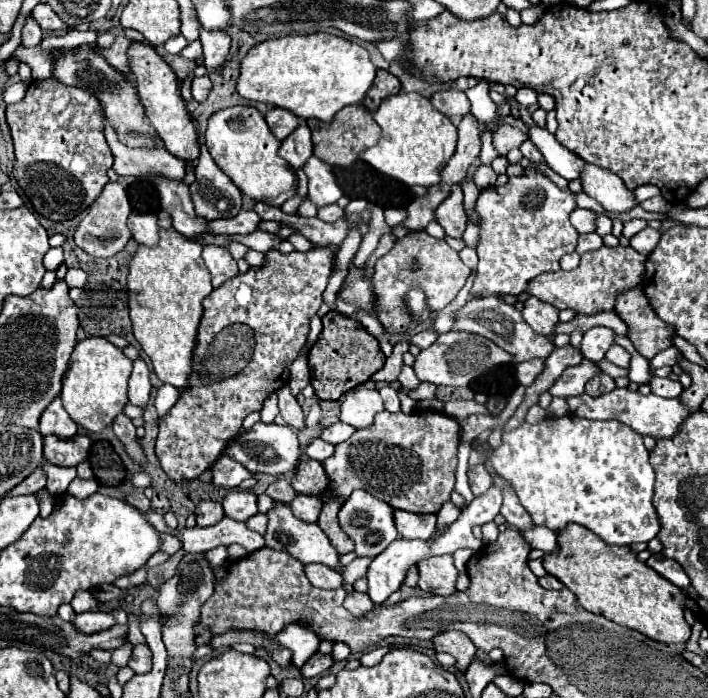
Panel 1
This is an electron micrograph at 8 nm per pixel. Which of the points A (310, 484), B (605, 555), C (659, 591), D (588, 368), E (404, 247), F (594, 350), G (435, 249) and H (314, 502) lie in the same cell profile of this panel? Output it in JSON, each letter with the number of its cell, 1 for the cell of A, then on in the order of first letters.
{"A":1,"B":2,"C":2,"D":3,"E":4,"F":5,"G":4,"H":6}

